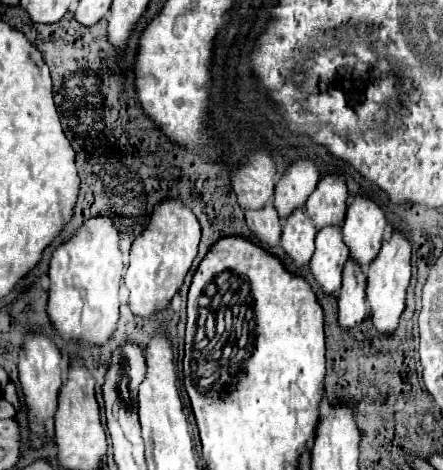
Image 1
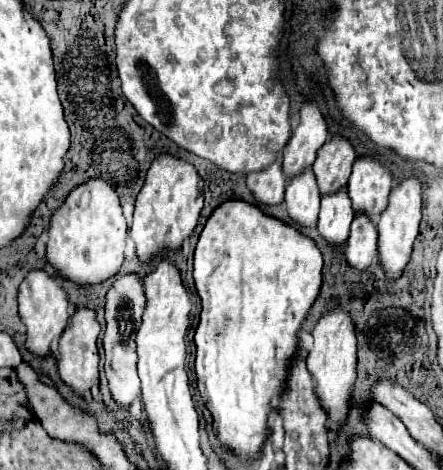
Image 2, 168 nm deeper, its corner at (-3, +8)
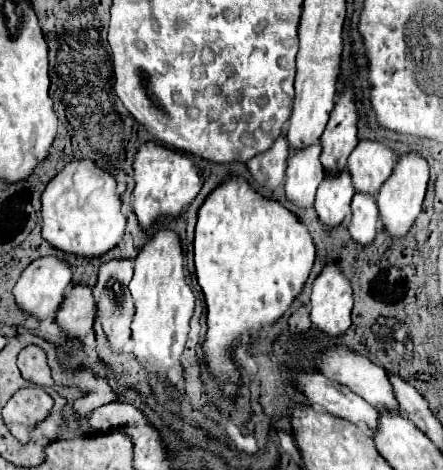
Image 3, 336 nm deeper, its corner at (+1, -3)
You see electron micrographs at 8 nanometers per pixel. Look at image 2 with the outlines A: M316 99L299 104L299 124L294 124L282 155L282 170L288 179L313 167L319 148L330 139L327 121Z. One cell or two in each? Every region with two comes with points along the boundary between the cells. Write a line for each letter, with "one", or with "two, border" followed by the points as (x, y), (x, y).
A: one

